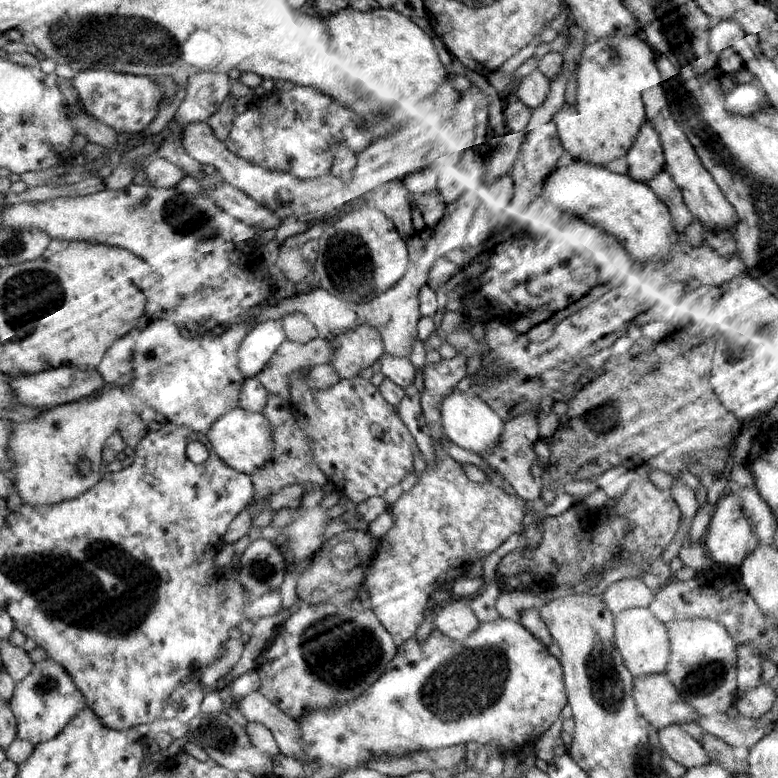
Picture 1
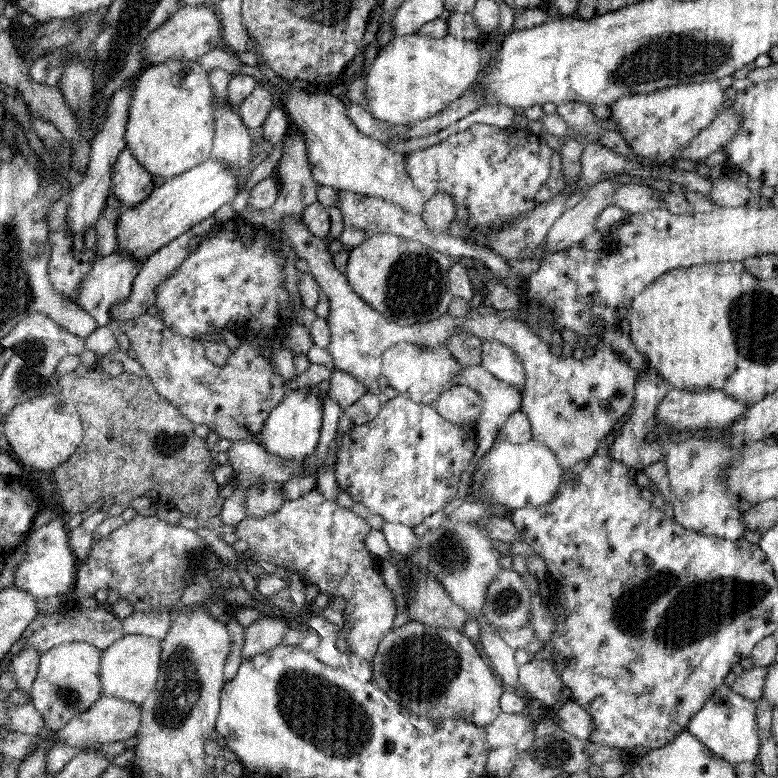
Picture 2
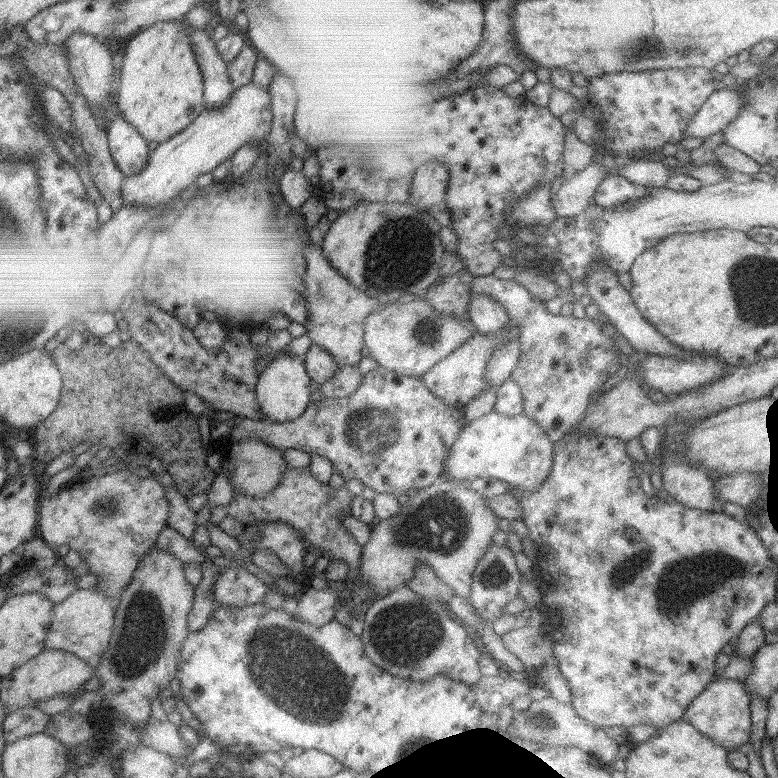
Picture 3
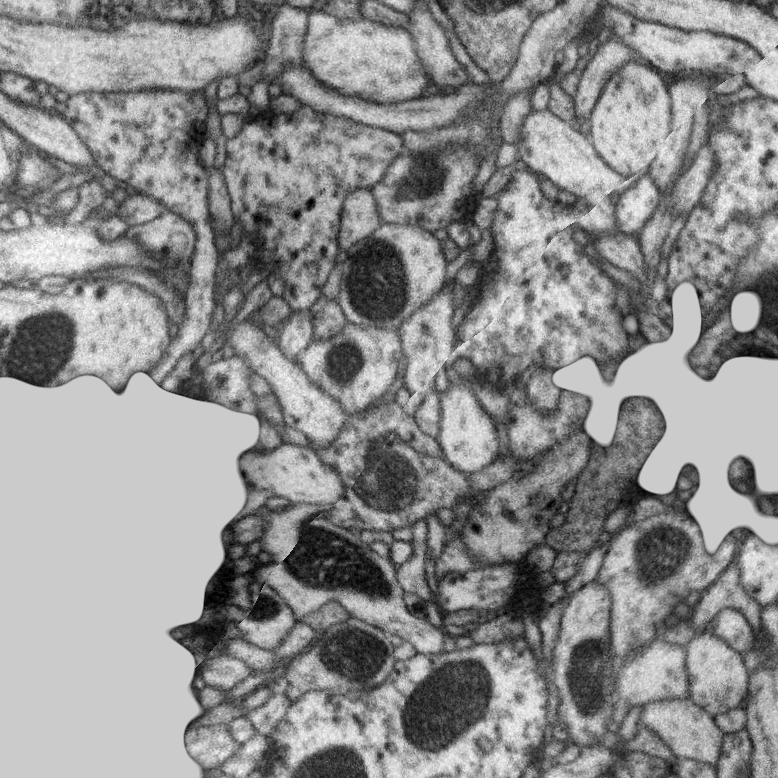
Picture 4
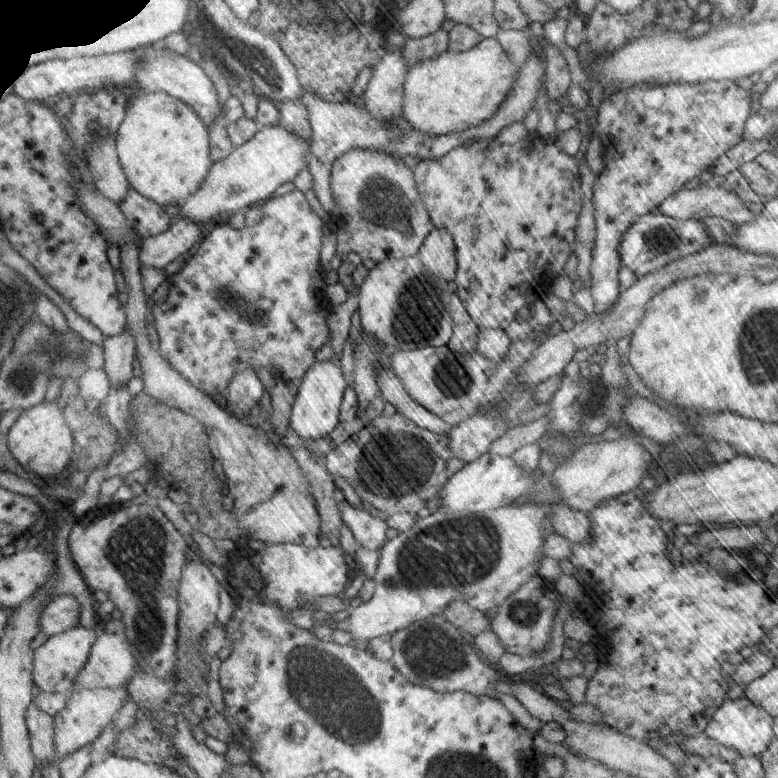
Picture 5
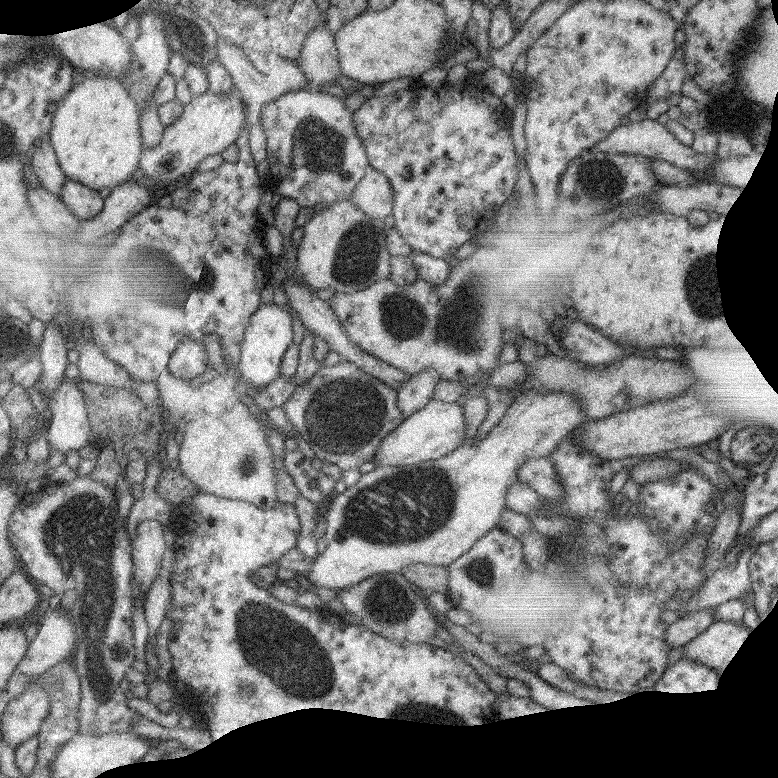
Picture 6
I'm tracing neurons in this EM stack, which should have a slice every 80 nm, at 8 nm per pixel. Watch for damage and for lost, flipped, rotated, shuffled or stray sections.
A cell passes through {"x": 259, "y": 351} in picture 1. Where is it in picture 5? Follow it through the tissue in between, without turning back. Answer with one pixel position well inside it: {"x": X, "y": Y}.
{"x": 493, "y": 344}

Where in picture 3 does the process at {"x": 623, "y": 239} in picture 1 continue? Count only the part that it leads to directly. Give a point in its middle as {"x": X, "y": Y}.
{"x": 171, "y": 169}

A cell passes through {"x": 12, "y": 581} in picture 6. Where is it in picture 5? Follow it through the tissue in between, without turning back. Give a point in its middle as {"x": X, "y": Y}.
{"x": 62, "y": 615}

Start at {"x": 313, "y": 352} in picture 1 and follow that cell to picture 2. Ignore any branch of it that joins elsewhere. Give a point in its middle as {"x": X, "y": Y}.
{"x": 500, "y": 401}

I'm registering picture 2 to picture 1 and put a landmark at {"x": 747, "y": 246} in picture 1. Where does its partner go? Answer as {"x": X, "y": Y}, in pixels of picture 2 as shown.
{"x": 38, "y": 272}

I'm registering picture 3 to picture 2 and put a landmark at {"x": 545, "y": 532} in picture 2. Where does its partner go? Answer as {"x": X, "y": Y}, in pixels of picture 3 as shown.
{"x": 530, "y": 503}

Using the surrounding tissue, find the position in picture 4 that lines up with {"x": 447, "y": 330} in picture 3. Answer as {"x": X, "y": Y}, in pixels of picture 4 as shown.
{"x": 327, "y": 360}

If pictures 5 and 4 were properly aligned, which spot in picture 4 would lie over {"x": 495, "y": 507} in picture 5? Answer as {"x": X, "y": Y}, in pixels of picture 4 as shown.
{"x": 298, "y": 498}

